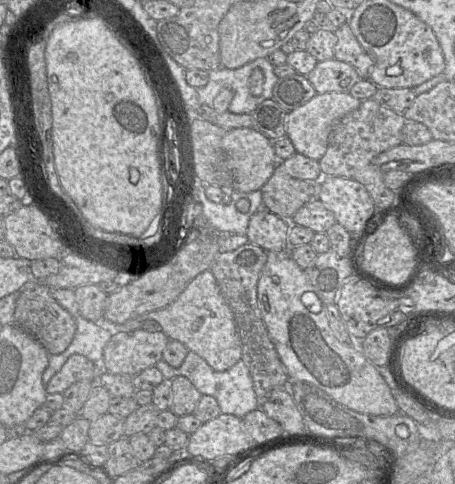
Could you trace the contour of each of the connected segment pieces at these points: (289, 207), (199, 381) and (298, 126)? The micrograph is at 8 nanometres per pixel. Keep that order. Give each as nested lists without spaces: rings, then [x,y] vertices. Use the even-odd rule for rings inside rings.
[[[278,161],[272,176],[260,189],[263,208],[289,221],[302,206],[316,197],[316,184],[293,178]]]
[[[188,351],[182,365],[178,368],[170,366],[163,359],[158,361],[155,367],[160,370],[165,381],[171,381],[178,376],[186,377],[202,395],[214,397],[223,414],[231,414],[243,418],[249,412],[260,408],[260,401],[256,396],[251,374],[242,359],[228,370],[218,372],[198,354]]]
[[[316,93],[300,107],[287,112],[286,136],[293,144],[296,153],[319,161],[326,153],[334,125],[345,115],[358,109],[360,103],[361,100],[354,98],[350,93]]]

